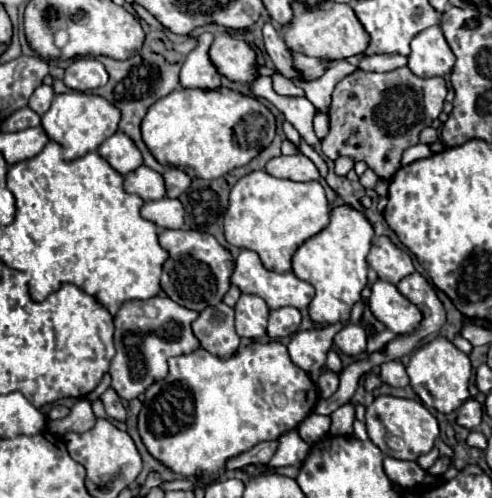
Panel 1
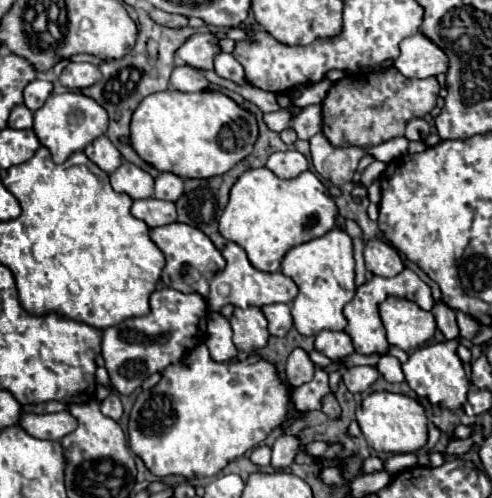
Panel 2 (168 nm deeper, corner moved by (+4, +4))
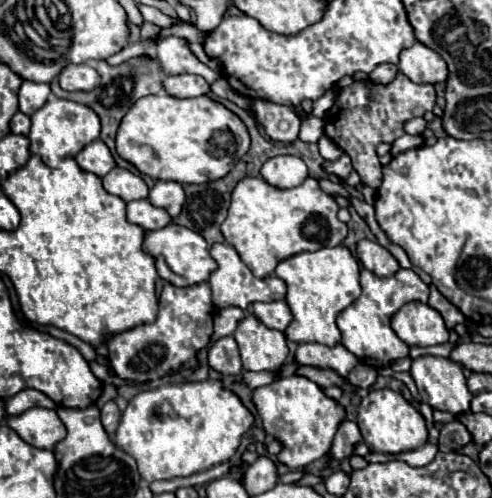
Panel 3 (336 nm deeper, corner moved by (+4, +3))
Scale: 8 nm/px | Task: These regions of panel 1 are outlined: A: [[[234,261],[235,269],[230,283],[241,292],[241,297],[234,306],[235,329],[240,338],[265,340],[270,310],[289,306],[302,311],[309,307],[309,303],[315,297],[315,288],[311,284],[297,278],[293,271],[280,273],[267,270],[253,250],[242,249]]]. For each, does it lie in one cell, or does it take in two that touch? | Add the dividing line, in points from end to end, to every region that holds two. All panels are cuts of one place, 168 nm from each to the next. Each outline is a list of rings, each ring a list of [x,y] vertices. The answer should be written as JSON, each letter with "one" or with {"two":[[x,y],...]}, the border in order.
{"A":{"two":[[241,293],[258,295],[270,309]]}}

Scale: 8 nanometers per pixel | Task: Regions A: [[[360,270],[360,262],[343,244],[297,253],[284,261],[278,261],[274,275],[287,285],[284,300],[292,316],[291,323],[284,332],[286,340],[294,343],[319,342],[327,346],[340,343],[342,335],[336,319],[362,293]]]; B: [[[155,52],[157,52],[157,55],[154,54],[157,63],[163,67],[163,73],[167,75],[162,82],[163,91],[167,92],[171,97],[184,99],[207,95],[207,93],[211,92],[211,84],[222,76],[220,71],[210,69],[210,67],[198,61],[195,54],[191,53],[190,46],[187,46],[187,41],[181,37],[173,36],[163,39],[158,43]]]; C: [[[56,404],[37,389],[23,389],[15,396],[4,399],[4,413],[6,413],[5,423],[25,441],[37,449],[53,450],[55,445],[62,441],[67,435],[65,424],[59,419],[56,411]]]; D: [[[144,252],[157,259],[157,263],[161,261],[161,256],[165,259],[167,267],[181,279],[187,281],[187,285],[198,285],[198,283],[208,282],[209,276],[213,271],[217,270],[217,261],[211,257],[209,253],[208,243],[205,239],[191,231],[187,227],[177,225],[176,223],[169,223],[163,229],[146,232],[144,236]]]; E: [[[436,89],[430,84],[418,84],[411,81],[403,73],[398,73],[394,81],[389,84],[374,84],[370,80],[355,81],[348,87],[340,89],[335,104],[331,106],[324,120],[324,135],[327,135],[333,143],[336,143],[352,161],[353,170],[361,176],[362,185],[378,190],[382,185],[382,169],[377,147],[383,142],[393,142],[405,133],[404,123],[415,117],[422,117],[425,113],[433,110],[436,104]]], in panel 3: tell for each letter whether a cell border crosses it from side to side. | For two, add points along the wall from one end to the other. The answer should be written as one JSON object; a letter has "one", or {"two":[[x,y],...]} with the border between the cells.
{"A":"one","B":{"two":[[167,76],[185,72],[199,74],[210,84]]},"C":{"two":[[55,408],[34,406],[16,416],[6,416]]},"D":"one","E":"one"}

